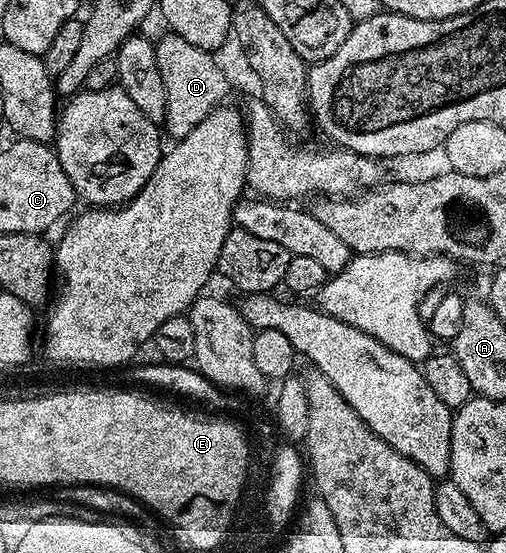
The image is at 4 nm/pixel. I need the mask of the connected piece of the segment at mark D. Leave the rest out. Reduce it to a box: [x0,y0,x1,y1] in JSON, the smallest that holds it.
[154,32,230,140]

